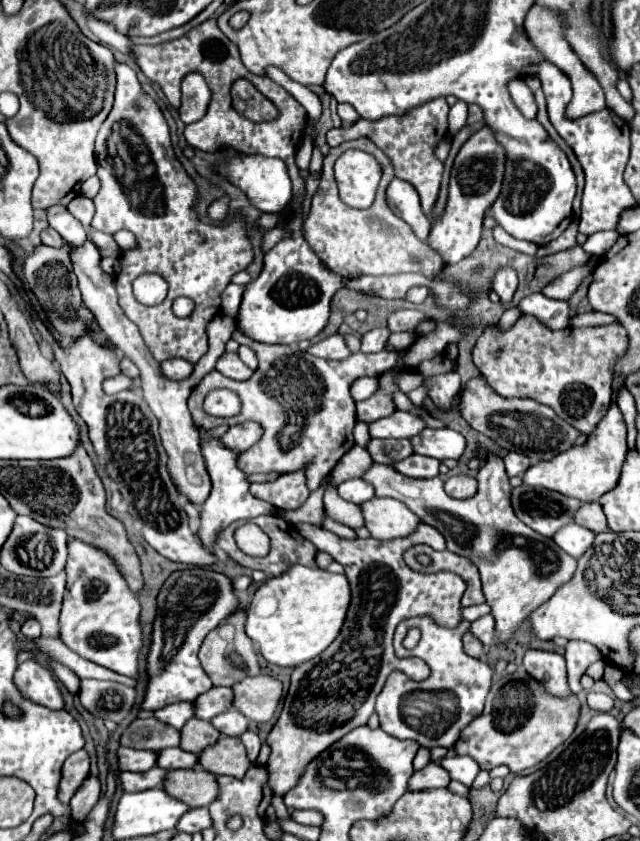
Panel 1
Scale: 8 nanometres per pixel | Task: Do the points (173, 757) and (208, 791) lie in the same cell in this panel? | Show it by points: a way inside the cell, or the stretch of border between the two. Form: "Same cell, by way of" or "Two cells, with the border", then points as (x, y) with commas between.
Two cells, with the border (169, 771), (177, 769), (190, 769), (195, 768), (197, 765), (199, 765)

